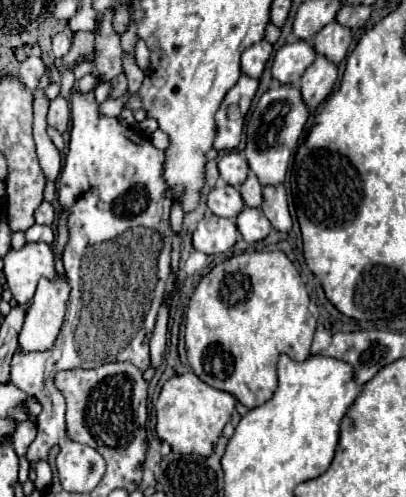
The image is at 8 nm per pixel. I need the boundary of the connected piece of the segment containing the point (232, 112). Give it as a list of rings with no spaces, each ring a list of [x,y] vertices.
[[[242,75],[238,83],[226,93],[216,113],[216,139],[214,139],[216,151],[234,149],[240,143],[244,117],[250,109],[256,89],[258,89],[258,79]]]

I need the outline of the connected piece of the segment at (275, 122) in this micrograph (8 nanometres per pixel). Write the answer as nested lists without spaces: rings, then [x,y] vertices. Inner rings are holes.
[[[276,85],[268,89],[256,109],[250,113],[246,125],[246,157],[250,169],[256,173],[262,185],[278,185],[284,181],[290,157],[298,145],[304,123],[308,121],[308,107],[296,85]]]

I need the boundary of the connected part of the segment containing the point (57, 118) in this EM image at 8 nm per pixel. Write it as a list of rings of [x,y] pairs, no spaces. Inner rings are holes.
[[[56,97],[48,109],[48,125],[58,129],[60,133],[66,133],[68,123],[70,123],[70,103],[64,97]]]

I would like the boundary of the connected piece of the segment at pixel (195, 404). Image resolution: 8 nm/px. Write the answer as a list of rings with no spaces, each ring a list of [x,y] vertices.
[[[192,371],[174,375],[164,383],[156,403],[156,433],[172,447],[172,451],[180,455],[196,453],[208,457],[212,455],[214,445],[220,439],[224,425],[230,421],[234,407],[236,399],[232,395],[206,385]]]

